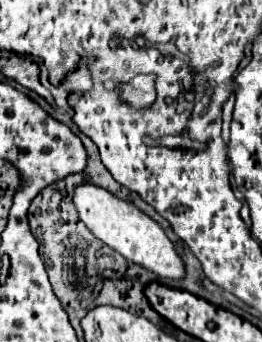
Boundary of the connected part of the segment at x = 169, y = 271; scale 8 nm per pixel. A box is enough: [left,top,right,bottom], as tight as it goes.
[74,184,186,280]

